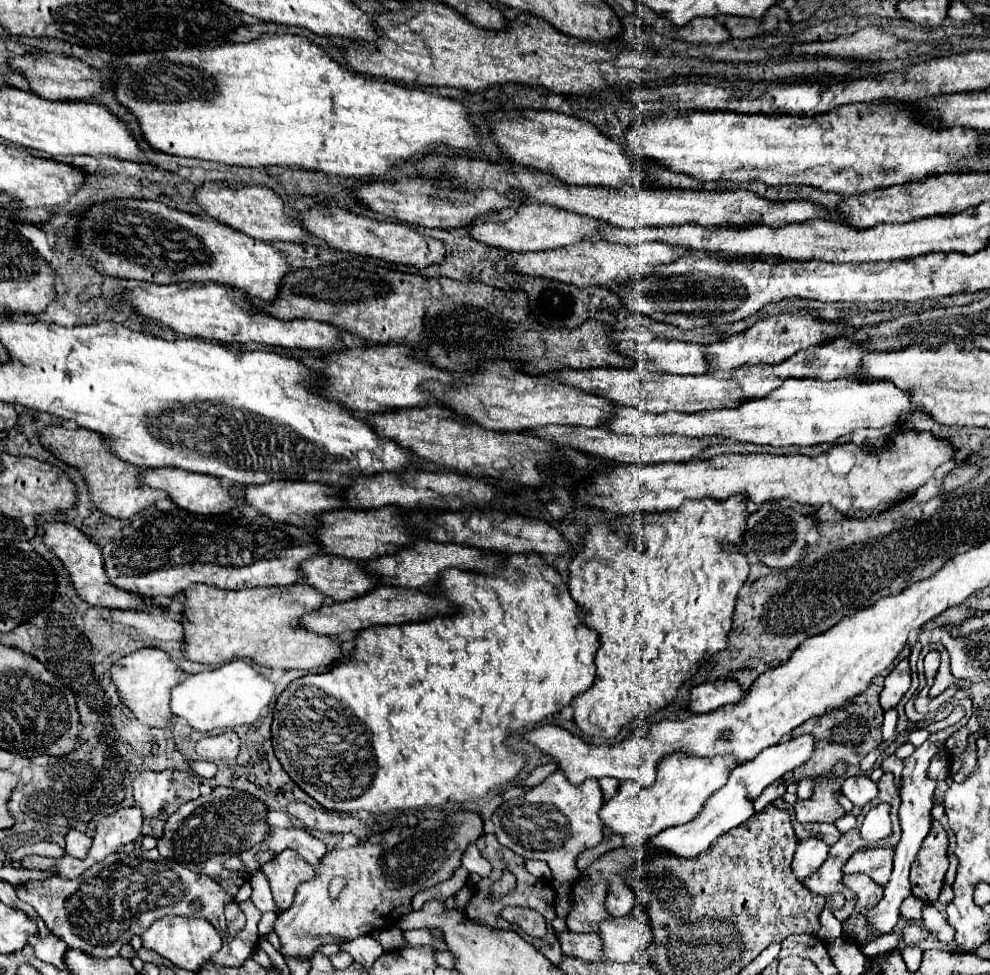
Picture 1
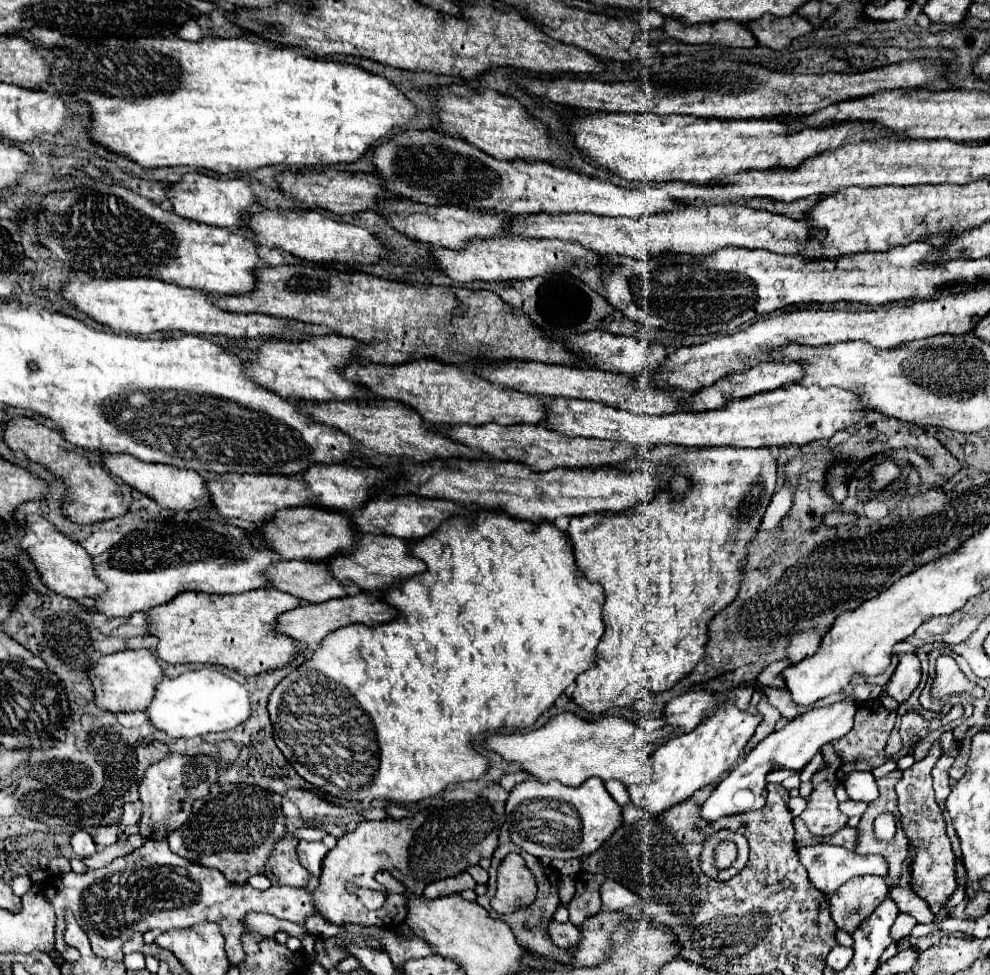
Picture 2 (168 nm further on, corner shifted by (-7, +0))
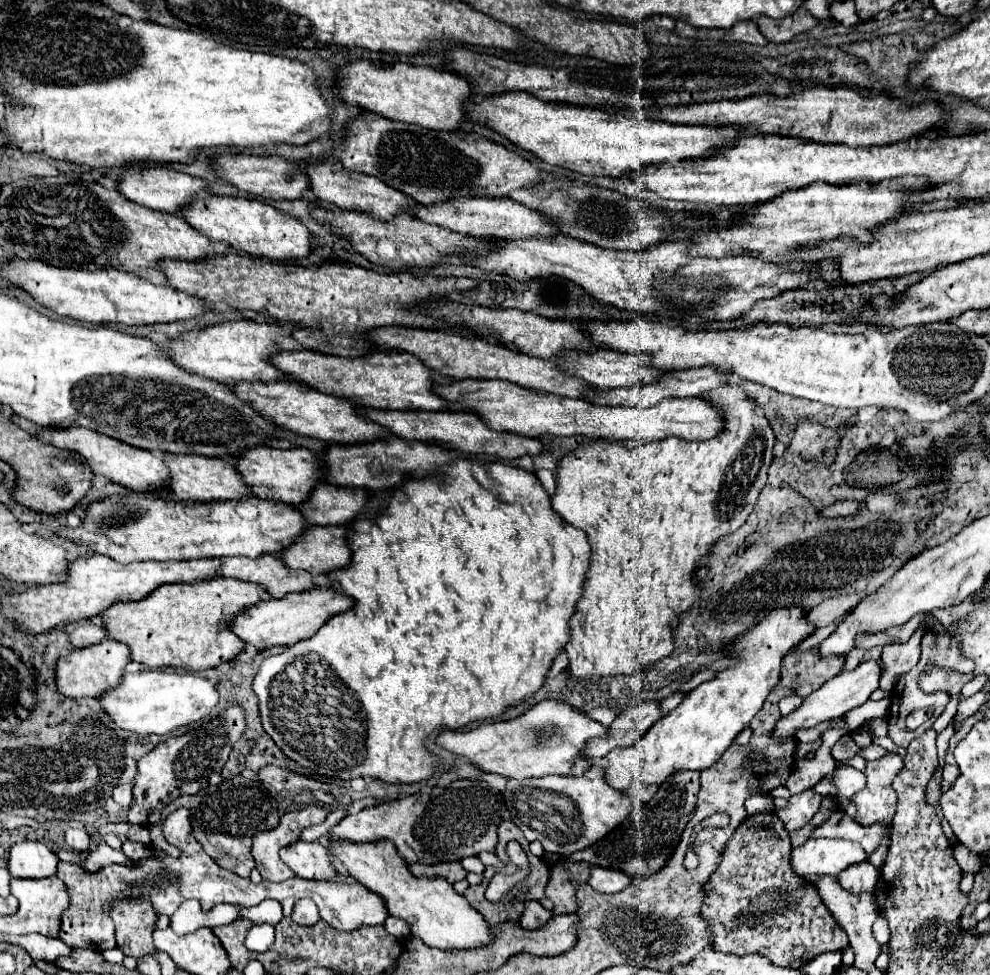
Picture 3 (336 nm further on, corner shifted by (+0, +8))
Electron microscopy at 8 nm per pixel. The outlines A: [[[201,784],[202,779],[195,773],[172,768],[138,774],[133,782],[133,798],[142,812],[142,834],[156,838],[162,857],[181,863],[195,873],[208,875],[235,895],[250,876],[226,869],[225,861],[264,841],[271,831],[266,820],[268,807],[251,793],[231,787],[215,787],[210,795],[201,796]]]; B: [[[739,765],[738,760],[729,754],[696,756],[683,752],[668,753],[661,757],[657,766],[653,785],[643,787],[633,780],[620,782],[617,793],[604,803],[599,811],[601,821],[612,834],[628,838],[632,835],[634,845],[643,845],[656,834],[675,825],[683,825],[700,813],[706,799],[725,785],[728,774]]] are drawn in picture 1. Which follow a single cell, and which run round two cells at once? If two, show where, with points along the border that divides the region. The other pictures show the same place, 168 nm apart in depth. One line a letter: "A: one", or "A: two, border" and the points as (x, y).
A: two, border (200, 796), (187, 800), (166, 821), (161, 837), (157, 840)
B: one

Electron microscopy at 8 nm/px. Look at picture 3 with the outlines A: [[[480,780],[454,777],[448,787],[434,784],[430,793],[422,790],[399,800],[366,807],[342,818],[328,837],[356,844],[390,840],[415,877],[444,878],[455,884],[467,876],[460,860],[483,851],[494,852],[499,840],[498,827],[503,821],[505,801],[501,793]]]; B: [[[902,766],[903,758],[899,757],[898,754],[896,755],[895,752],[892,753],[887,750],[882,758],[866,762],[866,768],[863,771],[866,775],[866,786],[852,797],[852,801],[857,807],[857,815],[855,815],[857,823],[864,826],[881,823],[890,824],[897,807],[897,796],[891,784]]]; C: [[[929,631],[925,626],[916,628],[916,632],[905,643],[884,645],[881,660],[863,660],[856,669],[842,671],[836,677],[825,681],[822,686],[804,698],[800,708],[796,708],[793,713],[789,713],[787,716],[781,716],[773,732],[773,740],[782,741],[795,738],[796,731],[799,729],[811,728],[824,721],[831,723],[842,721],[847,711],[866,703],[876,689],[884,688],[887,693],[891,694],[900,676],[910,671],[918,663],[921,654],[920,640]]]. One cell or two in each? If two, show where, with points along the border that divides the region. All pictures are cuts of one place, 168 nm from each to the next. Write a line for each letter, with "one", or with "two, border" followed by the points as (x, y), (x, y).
A: two, border (459, 862), (457, 860), (450, 860), (441, 863), (425, 864), (416, 861), (409, 864)
B: one
C: two, border (881, 659), (883, 673), (879, 678), (880, 687)

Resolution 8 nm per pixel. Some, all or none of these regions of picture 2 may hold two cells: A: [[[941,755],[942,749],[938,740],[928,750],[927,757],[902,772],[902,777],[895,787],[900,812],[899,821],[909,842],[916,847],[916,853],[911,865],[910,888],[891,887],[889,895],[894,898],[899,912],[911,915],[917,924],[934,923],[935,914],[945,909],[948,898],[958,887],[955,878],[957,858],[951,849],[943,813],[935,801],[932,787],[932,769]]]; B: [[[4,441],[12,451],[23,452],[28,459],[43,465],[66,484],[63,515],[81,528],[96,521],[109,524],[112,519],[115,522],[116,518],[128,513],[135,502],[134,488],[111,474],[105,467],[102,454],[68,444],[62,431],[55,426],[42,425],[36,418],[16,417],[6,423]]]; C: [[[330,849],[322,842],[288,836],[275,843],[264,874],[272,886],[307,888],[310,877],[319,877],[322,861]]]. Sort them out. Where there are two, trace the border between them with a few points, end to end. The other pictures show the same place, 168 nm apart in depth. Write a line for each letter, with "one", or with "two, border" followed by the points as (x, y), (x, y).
A: two, border (910, 887), (923, 900), (934, 914)
B: one
C: two, border (298, 840), (297, 858), (300, 864), (312, 874)

